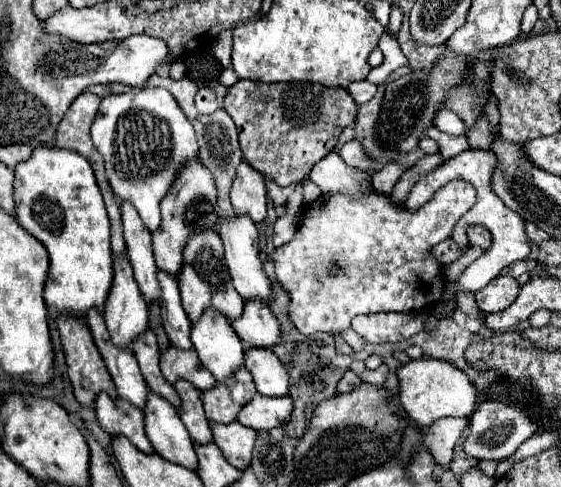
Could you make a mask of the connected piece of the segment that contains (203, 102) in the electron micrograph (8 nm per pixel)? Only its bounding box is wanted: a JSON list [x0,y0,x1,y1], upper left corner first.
[195,88,219,114]

